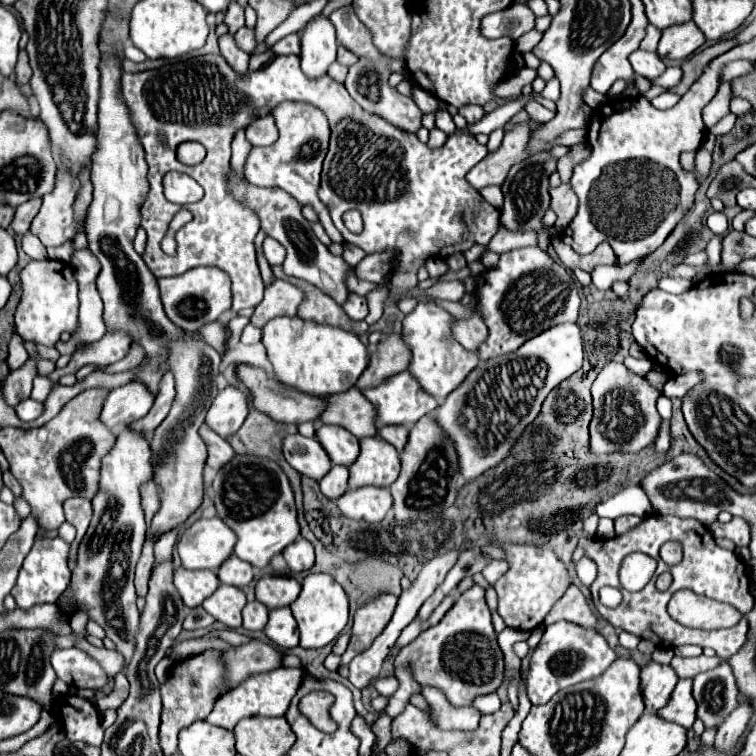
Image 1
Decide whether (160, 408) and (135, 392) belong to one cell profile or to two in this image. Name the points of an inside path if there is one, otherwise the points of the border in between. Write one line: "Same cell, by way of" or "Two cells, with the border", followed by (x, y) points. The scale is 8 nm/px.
Two cells, with the border (125, 426), (126, 423), (131, 423), (133, 420), (146, 416), (147, 412), (153, 407), (156, 395)

